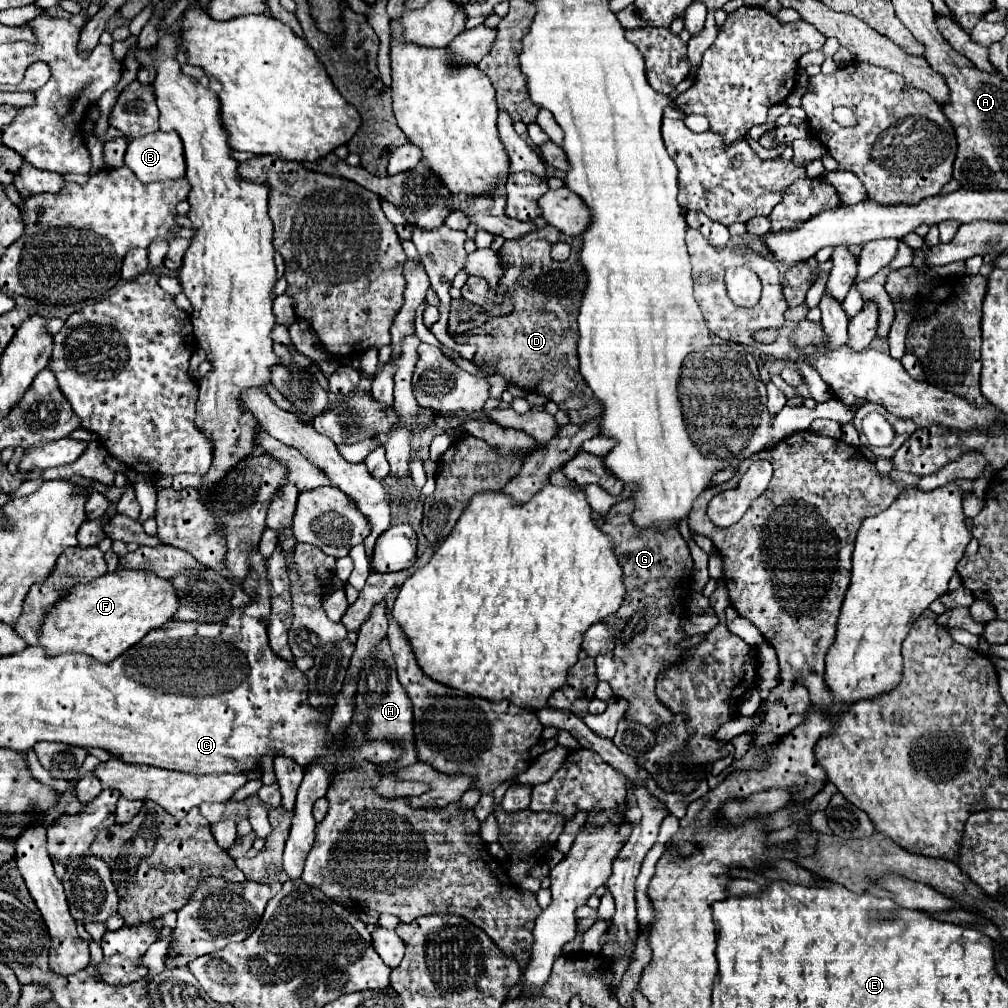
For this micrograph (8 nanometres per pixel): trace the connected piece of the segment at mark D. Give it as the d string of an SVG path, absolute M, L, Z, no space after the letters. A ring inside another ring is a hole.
M532 231L522 239L506 241L502 251L498 251L504 277L496 287L494 299L482 299L486 289L490 289L488 281L482 277L470 277L462 287L462 297L472 303L500 303L508 289L514 295L514 311L510 315L496 317L496 335L486 333L484 329L472 329L466 333L466 341L478 345L474 361L478 365L492 365L500 375L506 377L508 383L516 383L520 389L546 395L552 399L562 411L570 415L570 421L582 425L600 415L600 403L592 395L590 387L584 383L578 369L578 313L580 313L580 295L584 295L584 267L580 267L578 253L582 247L582 237L570 237L562 233L562 241L572 247L572 255L564 261L564 277L562 263L552 261L550 247L552 243L546 239L546 231Z

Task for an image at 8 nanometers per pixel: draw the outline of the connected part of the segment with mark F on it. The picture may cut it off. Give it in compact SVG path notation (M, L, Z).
M130 569L106 573L90 583L74 585L64 599L54 603L46 611L44 623L40 625L38 645L44 647L48 657L56 657L62 653L86 653L100 663L110 663L126 649L130 649L134 643L138 643L150 629L158 629L164 623L168 623L176 613L176 609L178 609L178 597L168 579L160 579L148 571L130 571Z

